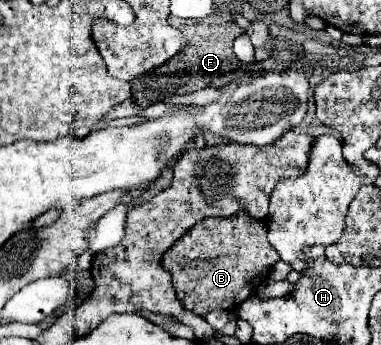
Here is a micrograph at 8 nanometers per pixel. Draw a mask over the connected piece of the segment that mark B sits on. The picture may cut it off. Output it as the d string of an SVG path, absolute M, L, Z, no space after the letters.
M240 211L232 217L210 217L196 223L188 233L184 233L162 257L162 265L172 273L174 289L184 305L184 309L204 317L214 309L238 309L256 289L268 279L274 263L280 261L280 255L266 239L266 223L250 217L246 211Z

